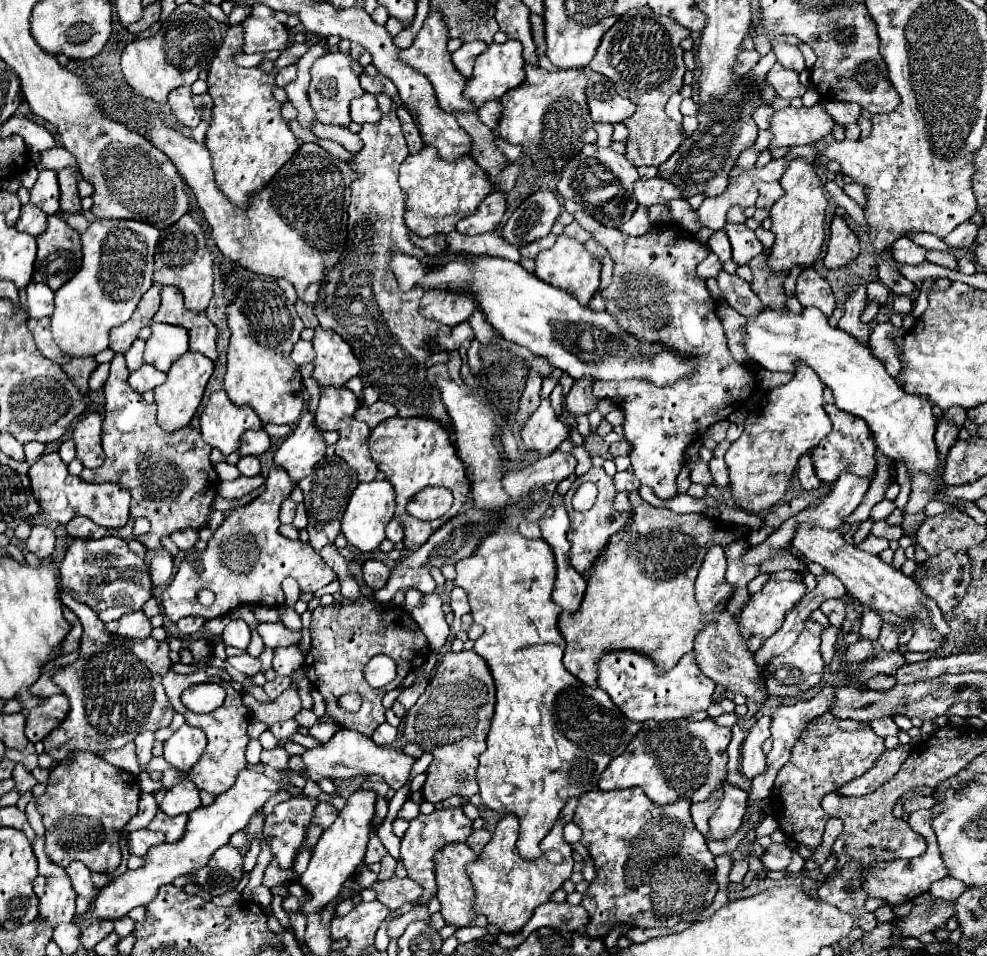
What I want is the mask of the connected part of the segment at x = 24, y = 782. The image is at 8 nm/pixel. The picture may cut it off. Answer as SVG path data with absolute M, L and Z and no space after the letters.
M15 765L13 769L13 779L15 779L15 789L19 793L25 793L25 791L31 791L35 787L35 777L23 767L23 765Z

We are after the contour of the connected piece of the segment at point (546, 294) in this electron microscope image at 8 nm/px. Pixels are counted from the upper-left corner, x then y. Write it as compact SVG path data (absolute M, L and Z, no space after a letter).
M395 253L391 269L403 291L409 291L413 285L421 285L423 289L469 289L479 301L485 319L499 335L527 347L535 355L547 357L553 367L573 379L591 377L593 383L609 379L645 379L665 387L697 371L697 357L625 333L619 321L607 311L593 311L587 305L581 305L571 293L537 279L519 263L507 259L461 255L439 271L433 271L431 265L423 269L419 259L411 255Z

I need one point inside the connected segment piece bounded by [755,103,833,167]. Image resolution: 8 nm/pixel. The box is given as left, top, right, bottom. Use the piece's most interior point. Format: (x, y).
(791, 126)

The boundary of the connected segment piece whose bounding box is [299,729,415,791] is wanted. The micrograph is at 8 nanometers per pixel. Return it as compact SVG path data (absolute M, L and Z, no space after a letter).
M339 729L331 741L305 751L301 759L305 763L305 769L299 775L307 775L313 781L319 781L319 779L337 781L337 779L353 779L361 775L381 775L383 781L395 791L407 783L409 771L415 763L413 757L407 757L405 753L395 751L393 747L377 747L369 737L349 729Z

